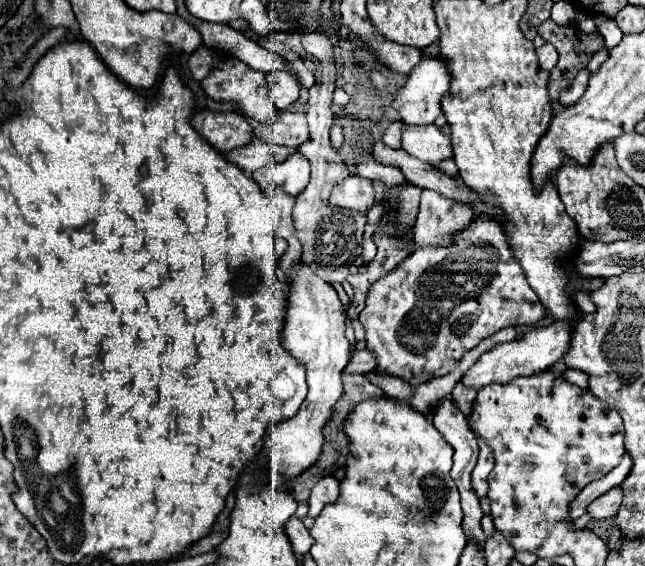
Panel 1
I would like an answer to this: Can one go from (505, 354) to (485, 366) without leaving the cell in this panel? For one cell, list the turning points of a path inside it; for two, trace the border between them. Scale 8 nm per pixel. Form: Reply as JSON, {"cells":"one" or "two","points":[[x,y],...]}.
{"cells":"one","points":[[495,357]]}

